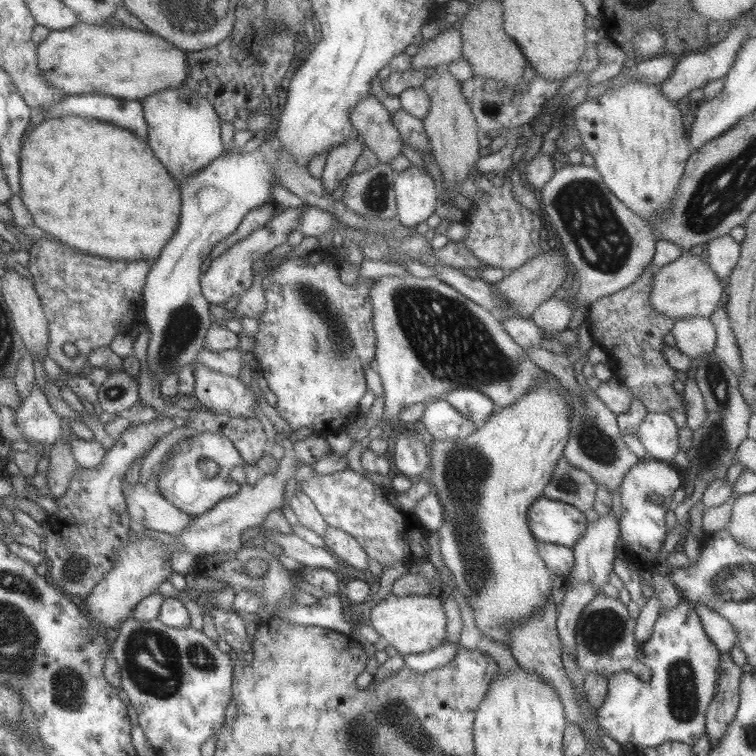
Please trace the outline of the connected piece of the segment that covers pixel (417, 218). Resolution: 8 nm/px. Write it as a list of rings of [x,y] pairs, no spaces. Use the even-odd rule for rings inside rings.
[[[412,164],[396,173],[393,190],[397,202],[396,219],[407,228],[425,222],[439,201],[435,181],[425,169]]]

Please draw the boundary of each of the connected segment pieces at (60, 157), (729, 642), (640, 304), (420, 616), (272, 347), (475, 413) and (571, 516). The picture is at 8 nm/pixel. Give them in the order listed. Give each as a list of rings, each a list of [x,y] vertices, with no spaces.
[[[68,114],[67,116],[44,119],[44,121],[31,127],[20,144],[18,183],[19,189],[21,189],[18,195],[31,215],[34,226],[50,234],[67,247],[90,256],[111,260],[145,260],[151,266],[159,258],[163,246],[175,234],[179,224],[181,206],[179,185],[176,184],[172,176],[169,176],[165,167],[153,156],[147,143],[144,143],[130,130],[105,121]]]
[[[695,604],[694,611],[705,631],[704,635],[720,653],[729,652],[735,644],[738,644],[735,629],[725,617],[719,616],[704,604]]]
[[[647,266],[637,280],[625,288],[592,302],[586,311],[585,324],[593,345],[609,358],[613,377],[617,377],[646,408],[646,412],[667,413],[669,409],[684,414],[682,396],[671,387],[675,373],[665,360],[663,337],[672,330],[673,321],[650,305],[650,290],[655,269]]]
[[[392,594],[373,605],[369,612],[370,625],[389,646],[401,655],[427,652],[445,642],[445,614],[439,594],[393,596]]]
[[[313,252],[307,258],[301,258],[301,260],[303,260],[301,264],[289,264],[289,266],[282,264],[261,281],[266,307],[265,312],[257,318],[257,333],[253,338],[255,346],[253,346],[252,352],[258,363],[259,374],[266,380],[268,389],[276,396],[276,411],[287,422],[289,430],[294,433],[299,428],[311,428],[315,434],[324,434],[328,431],[329,426],[334,426],[338,431],[341,429],[342,422],[345,422],[345,418],[349,418],[349,416],[353,418],[353,414],[357,412],[357,402],[366,391],[361,366],[365,364],[373,365],[375,342],[377,342],[375,341],[375,333],[373,333],[373,325],[371,325],[371,303],[368,299],[369,288],[375,280],[359,277],[355,285],[344,285],[340,282],[338,276],[339,259],[336,259],[333,264],[317,264],[317,262],[323,262],[323,260]]]
[[[457,388],[447,392],[444,398],[461,416],[480,427],[495,411],[494,404],[472,388]]]
[[[538,496],[527,511],[531,534],[538,542],[571,548],[585,532],[587,521],[574,506]]]

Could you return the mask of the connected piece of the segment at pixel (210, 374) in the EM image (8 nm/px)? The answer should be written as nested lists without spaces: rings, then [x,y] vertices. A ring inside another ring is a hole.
[[[194,361],[191,365],[194,374],[194,391],[192,395],[196,397],[204,408],[210,408],[213,412],[227,413],[232,417],[255,417],[253,404],[257,403],[257,400],[253,392],[250,391],[249,386],[245,387],[238,378],[211,370],[200,362]]]

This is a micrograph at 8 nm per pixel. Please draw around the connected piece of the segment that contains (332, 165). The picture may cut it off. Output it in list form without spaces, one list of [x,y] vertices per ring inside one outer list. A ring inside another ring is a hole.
[[[352,137],[328,151],[320,181],[325,193],[333,193],[351,172],[359,153],[365,149],[360,137]]]

